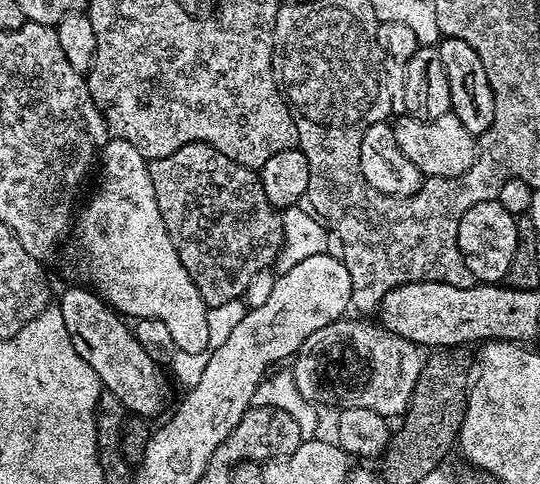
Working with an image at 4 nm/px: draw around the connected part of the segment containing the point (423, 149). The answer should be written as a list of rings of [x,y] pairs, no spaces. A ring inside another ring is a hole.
[[[448,113],[436,119],[414,119],[412,115],[404,114],[402,118],[393,123],[395,140],[401,153],[405,153],[405,157],[409,157],[425,177],[457,177],[475,163],[476,136],[471,135],[455,115]]]

